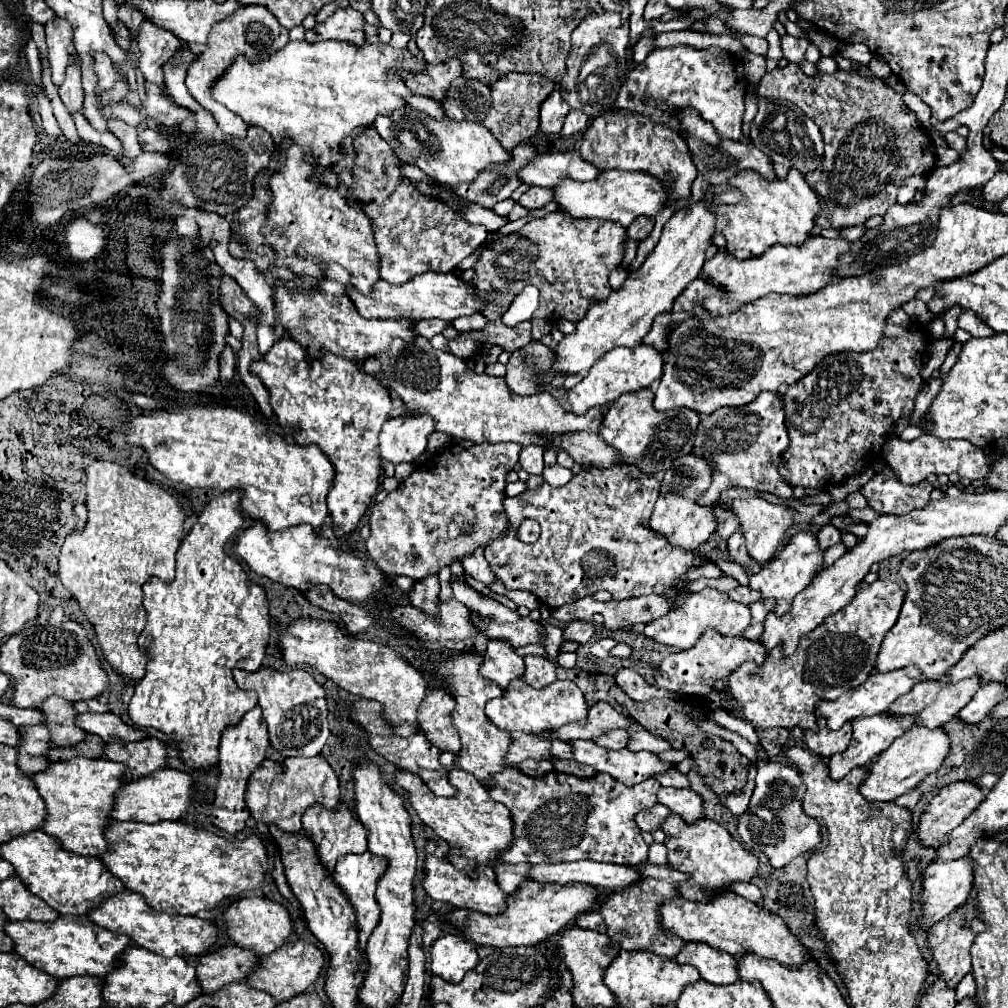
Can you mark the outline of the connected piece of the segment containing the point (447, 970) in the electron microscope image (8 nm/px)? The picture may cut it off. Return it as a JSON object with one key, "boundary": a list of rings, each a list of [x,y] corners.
{"boundary":[[[445,934],[431,946],[431,972],[447,982],[461,982],[461,978],[479,964],[475,946],[457,934]]]}

